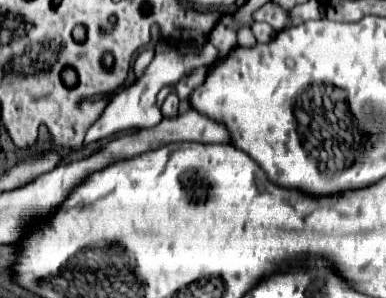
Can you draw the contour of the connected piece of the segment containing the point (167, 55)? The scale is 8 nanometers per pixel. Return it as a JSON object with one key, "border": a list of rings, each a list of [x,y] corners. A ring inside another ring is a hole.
{"border":[[[206,43],[204,47],[198,49],[168,49],[168,51],[156,51],[150,67],[144,71],[144,75],[130,85],[128,89],[122,89],[120,93],[116,93],[110,101],[110,105],[106,107],[106,111],[102,113],[102,117],[88,129],[84,143],[94,143],[98,139],[116,135],[120,131],[128,131],[128,129],[152,129],[156,127],[162,117],[160,117],[160,109],[156,107],[156,95],[162,87],[166,85],[176,85],[184,75],[188,75],[190,71],[204,67],[204,65],[212,65],[218,61],[218,49],[212,43]]]}

